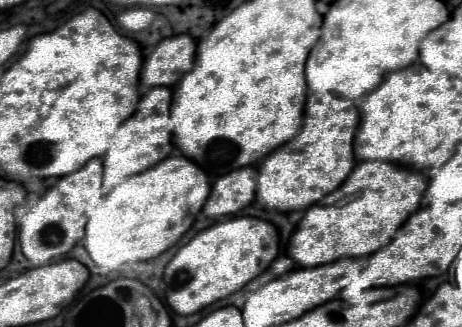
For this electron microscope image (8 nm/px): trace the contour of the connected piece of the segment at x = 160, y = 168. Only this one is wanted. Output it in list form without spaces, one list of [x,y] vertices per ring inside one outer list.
[[[100,156],[100,160],[102,160],[102,186],[100,186],[102,198],[88,202],[88,208],[84,208],[90,212],[90,216],[86,222],[86,234],[80,244],[88,250],[96,266],[106,268],[110,272],[118,270],[120,264],[152,260],[160,256],[164,250],[168,250],[172,244],[176,244],[182,238],[182,234],[192,226],[196,214],[202,210],[202,204],[206,202],[206,196],[210,194],[206,174],[184,156],[168,156],[166,160],[158,162],[152,168],[146,168],[140,174],[122,176],[122,180],[118,180],[110,188],[106,186],[106,156]]]

